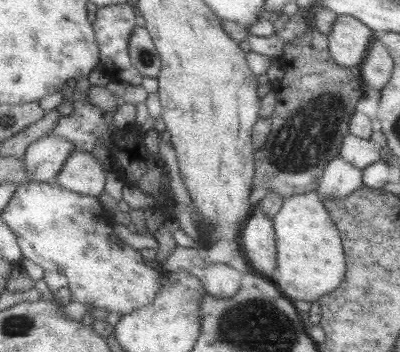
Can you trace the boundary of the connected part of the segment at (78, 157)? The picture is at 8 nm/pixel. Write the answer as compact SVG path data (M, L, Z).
M75 149L65 159L55 181L69 191L98 198L105 189L106 172L93 153Z

